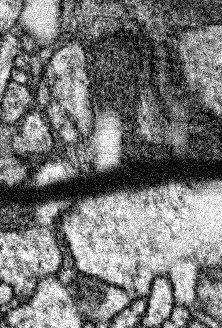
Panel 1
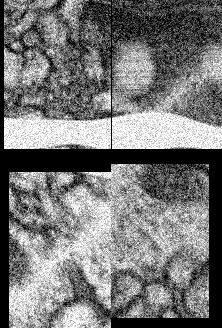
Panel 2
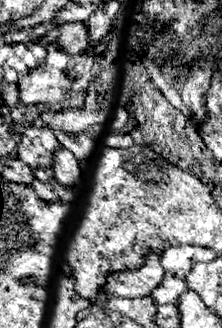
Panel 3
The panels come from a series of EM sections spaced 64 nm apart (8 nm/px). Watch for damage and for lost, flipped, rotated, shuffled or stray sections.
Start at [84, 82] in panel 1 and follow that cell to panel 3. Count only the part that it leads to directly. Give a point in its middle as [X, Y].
[101, 22]

